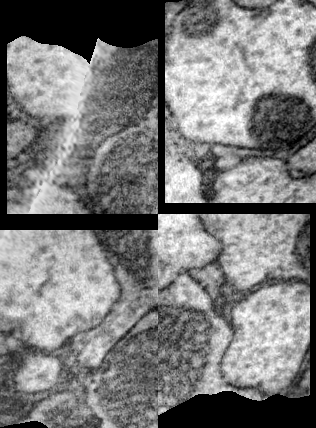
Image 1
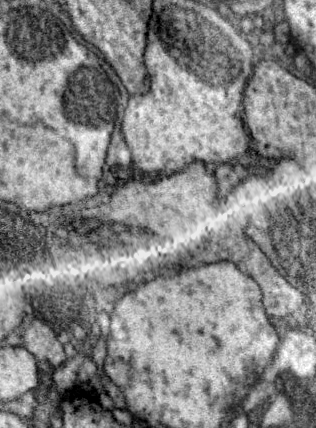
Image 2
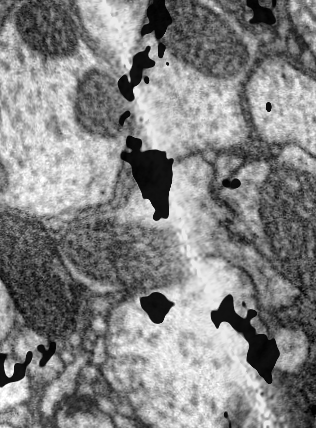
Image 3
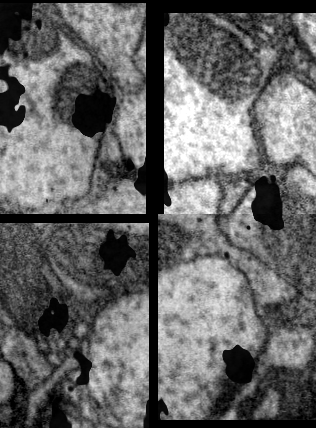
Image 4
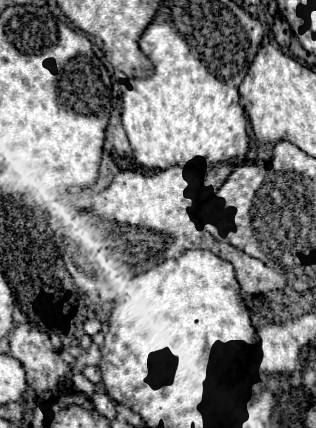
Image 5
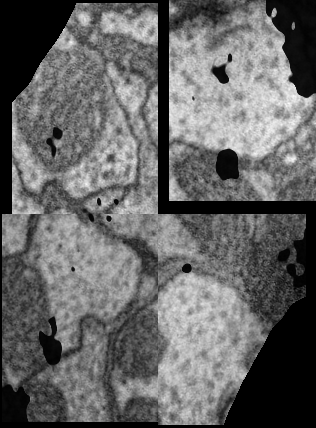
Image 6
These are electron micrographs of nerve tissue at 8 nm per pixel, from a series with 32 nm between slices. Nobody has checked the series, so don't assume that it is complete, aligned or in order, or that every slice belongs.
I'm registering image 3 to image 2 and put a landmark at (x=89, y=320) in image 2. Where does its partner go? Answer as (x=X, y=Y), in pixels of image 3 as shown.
(x=85, y=326)

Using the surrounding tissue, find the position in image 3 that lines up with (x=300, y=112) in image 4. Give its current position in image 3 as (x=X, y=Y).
(x=293, y=95)

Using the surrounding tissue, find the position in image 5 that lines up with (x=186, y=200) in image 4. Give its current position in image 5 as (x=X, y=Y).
(x=171, y=187)

